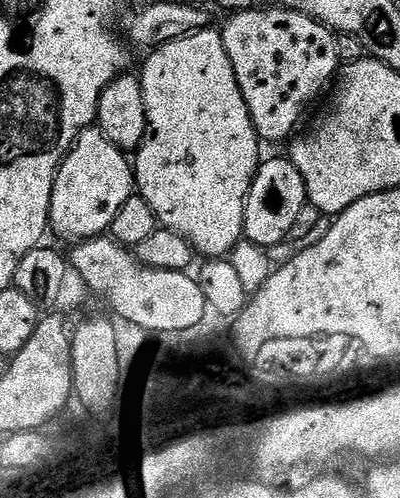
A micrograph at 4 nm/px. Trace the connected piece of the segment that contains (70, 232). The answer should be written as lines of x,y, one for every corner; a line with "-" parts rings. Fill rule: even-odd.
100,128
84,129
72,151
61,162
55,179
49,208
49,228
68,243
80,243
90,237
109,233
119,207
135,193
135,169
126,150
115,147
102,135

